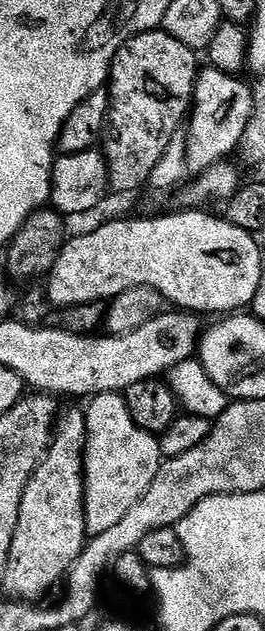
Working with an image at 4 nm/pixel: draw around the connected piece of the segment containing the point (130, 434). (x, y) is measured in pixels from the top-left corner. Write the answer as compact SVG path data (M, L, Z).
M124 393L95 394L88 399L88 402L89 406L84 407L85 423L87 424L87 436L85 437L85 532L86 535L92 536L108 532L115 524L119 524L119 520L123 520L123 516L127 516L127 512L131 512L131 508L135 508L135 504L151 488L151 480L155 480L163 459L158 435L143 432L143 428L139 428L139 424L135 424L135 420L131 420L131 412L127 412Z

